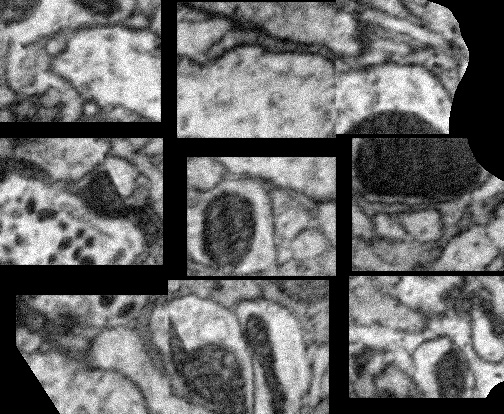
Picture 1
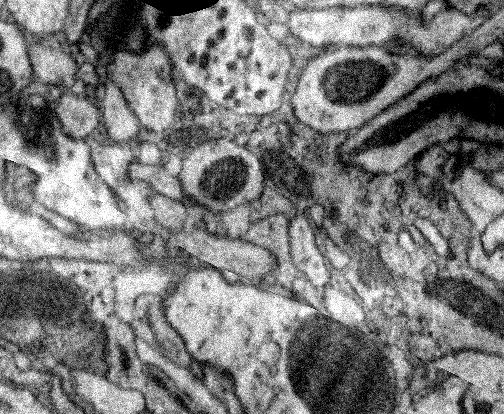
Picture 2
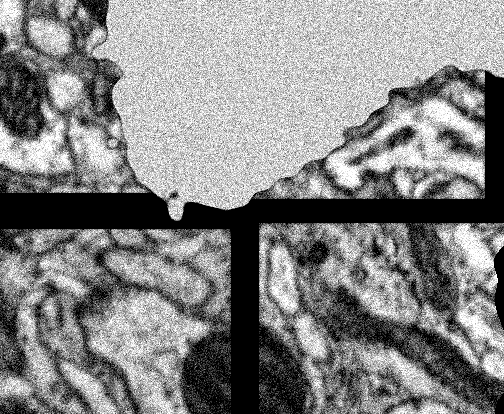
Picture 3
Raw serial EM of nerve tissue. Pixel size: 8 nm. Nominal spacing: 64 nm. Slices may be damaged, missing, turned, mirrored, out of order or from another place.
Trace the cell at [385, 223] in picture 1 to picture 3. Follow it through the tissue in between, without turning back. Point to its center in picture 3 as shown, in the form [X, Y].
[283, 288]

